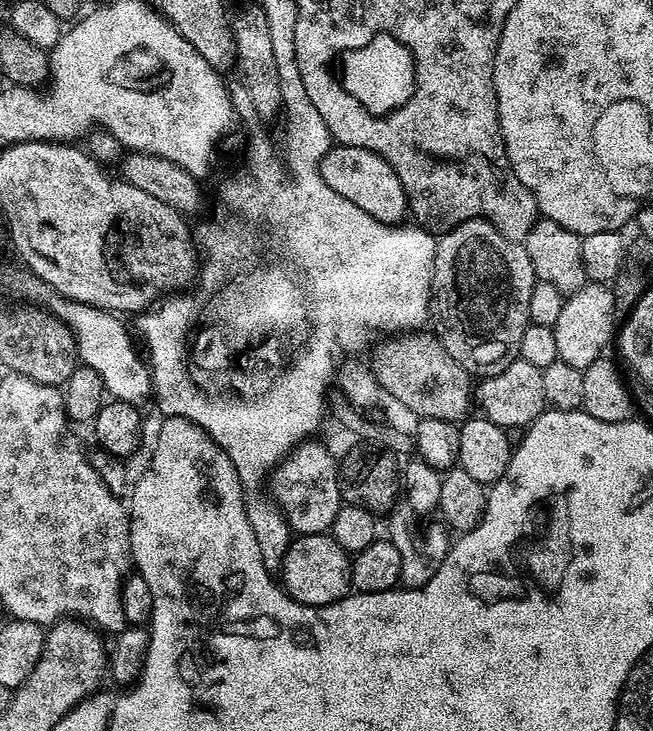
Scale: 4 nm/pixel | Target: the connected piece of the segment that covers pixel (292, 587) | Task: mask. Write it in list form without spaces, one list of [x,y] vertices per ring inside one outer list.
[[[310,532],[300,534],[289,544],[282,565],[282,587],[289,596],[298,602],[317,608],[338,602],[353,591],[352,562],[349,553],[338,546],[330,534]]]

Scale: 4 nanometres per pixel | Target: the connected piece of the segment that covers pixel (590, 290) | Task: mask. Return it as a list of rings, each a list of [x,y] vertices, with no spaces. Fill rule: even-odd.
[[[585,283],[582,290],[571,293],[558,314],[558,322],[552,325],[554,342],[558,342],[558,358],[570,362],[570,366],[586,369],[605,355],[604,347],[611,342],[618,328],[614,310],[612,289],[607,284]]]

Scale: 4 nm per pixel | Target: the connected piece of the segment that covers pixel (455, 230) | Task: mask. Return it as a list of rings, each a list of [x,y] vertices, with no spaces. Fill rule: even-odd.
[[[467,220],[443,233],[436,241],[434,254],[430,324],[436,327],[434,335],[446,354],[473,377],[502,374],[520,355],[522,334],[526,334],[530,322],[530,294],[534,294],[536,282],[534,266],[530,266],[530,254],[526,254],[523,243],[506,238],[489,220]]]

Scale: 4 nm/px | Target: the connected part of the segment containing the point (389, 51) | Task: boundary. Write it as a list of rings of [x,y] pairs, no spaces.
[[[384,36],[374,40],[370,46],[352,46],[352,50],[342,50],[332,62],[330,76],[336,86],[354,100],[362,118],[388,122],[410,104],[410,62],[406,52],[400,48],[398,36]]]

